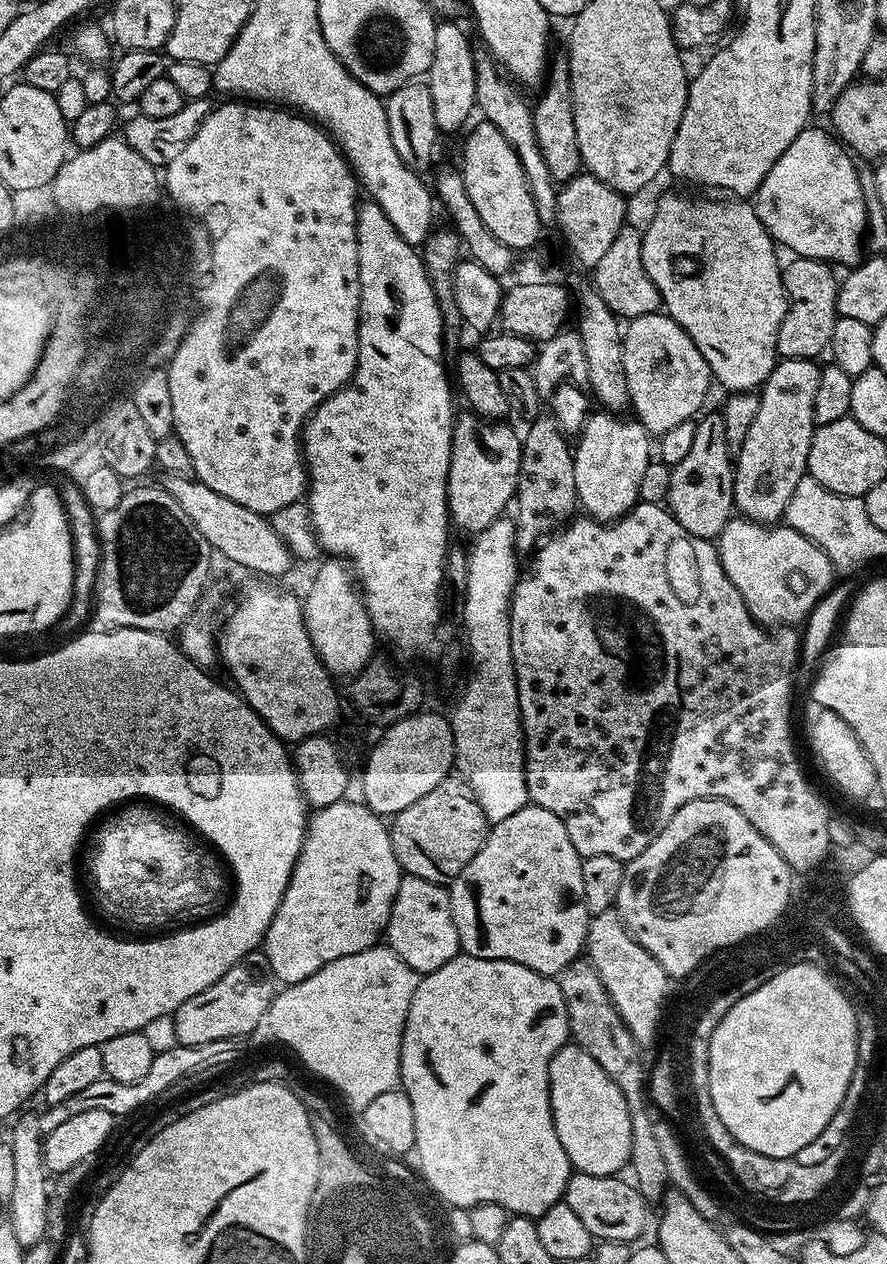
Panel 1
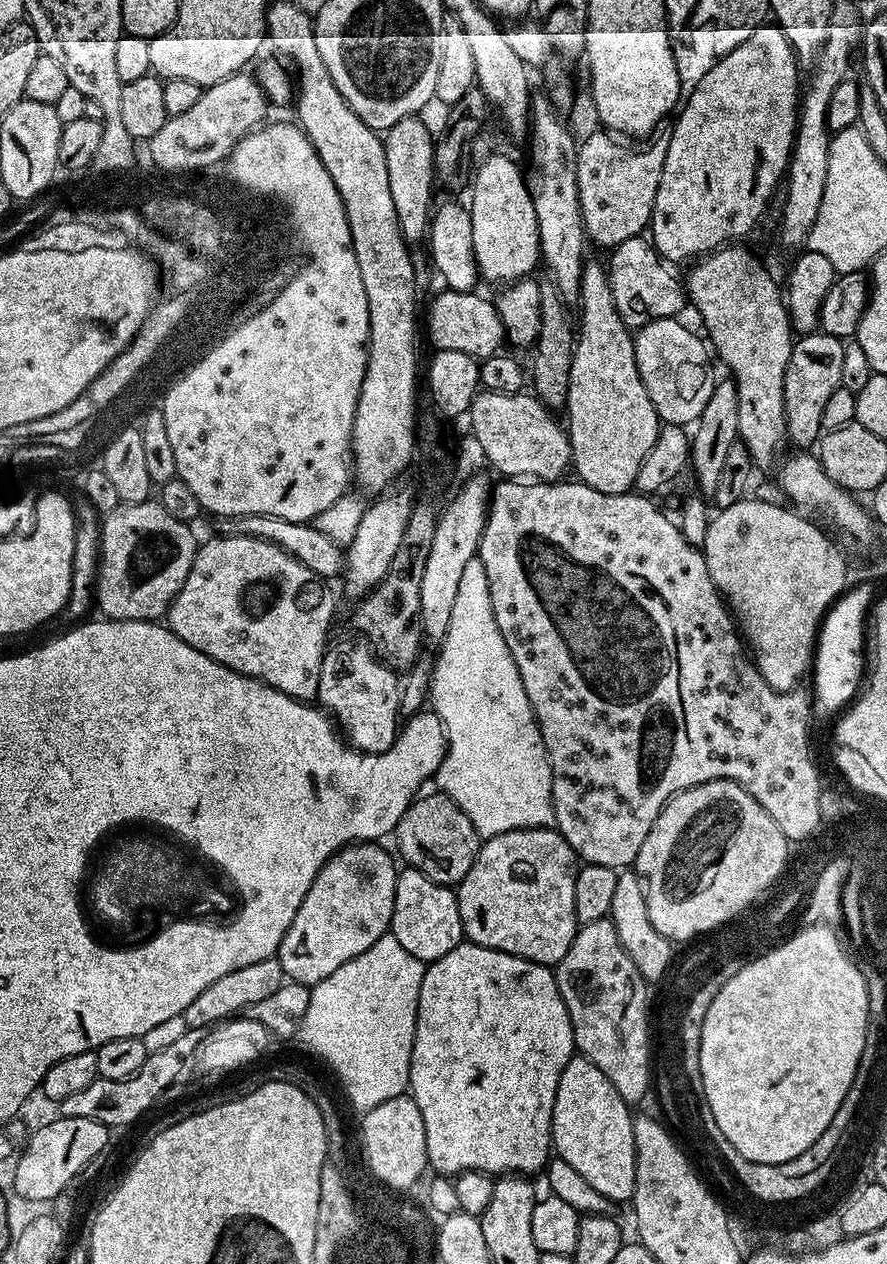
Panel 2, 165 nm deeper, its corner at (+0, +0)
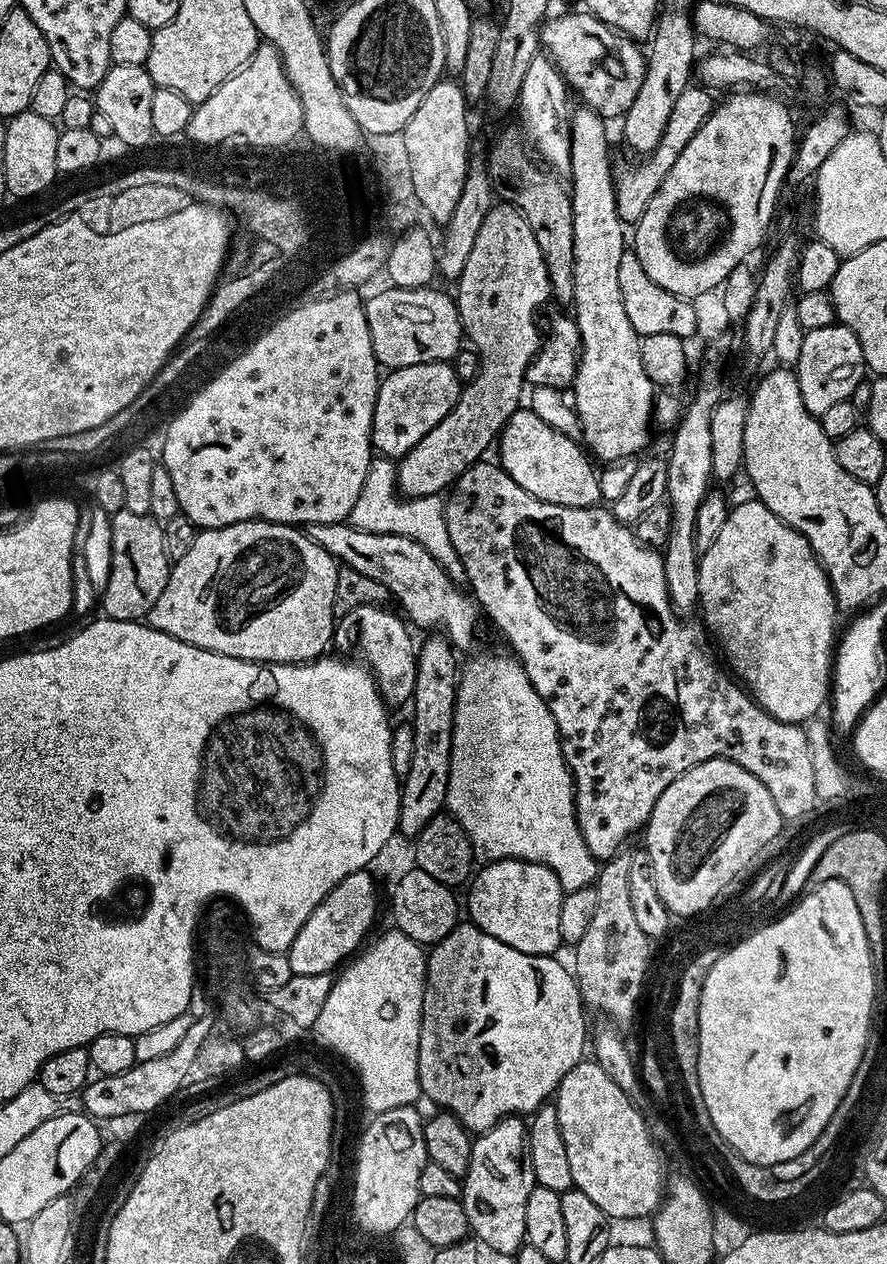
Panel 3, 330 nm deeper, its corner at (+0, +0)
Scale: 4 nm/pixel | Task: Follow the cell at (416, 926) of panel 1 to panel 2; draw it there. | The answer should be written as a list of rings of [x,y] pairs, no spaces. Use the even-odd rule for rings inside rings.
[[[401,867],[396,873],[390,934],[398,938],[398,943],[410,950],[414,958],[425,962],[442,958],[442,954],[450,954],[450,950],[454,950],[454,946],[465,939],[455,891],[449,885],[426,878],[426,874],[422,874],[417,868]]]

